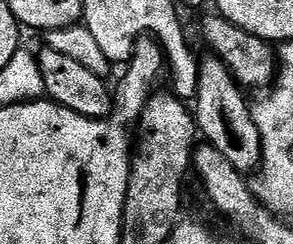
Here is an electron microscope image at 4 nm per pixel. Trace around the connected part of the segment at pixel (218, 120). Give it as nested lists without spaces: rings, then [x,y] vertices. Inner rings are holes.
[[[208,56],[200,62],[198,72],[198,92],[194,99],[196,129],[203,141],[209,146],[218,148],[234,168],[242,172],[252,172],[259,167],[262,156],[262,140],[253,107],[248,106],[242,89],[230,68],[221,58]],[[249,170],[249,171],[248,171]]]

